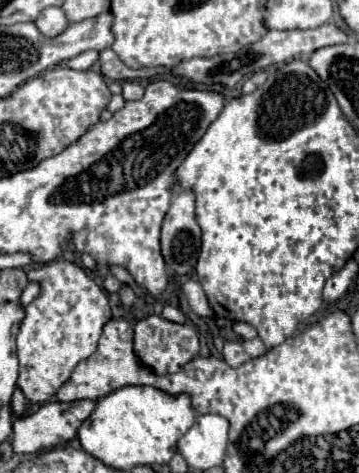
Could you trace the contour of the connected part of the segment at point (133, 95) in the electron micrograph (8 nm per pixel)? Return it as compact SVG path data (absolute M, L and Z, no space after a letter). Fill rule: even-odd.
M125 81L123 83L123 97L129 99L141 99L145 93L145 87L141 81Z

